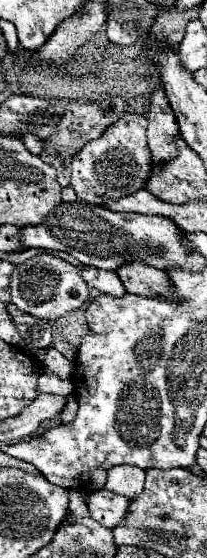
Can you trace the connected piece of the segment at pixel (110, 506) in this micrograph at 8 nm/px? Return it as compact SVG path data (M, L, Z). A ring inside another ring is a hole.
M99 489L89 495L87 505L89 505L89 513L95 521L113 529L115 525L119 525L119 521L123 521L129 499L113 493L113 491L107 491L107 489Z

